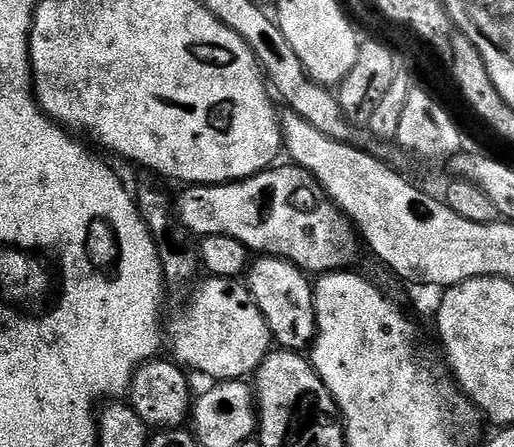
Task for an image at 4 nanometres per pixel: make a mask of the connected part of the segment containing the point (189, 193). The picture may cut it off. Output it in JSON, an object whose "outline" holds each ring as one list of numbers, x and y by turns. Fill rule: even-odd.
{"outline":[[271,166,264,172,257,172,255,176,250,176,247,180,233,180,230,184,192,184,183,187,182,193,176,196,176,215,181,224,186,227,187,233,194,238,205,238,208,236,227,236,228,238,236,238,236,242,240,242,247,250,254,254,263,256,275,256,281,260,287,260,301,268,307,274,325,274,327,272,337,272,346,270,351,267,350,264,358,256,358,244,360,246,360,236,353,224,342,215,342,212,333,200,322,191,322,187,314,181,313,176,300,167,289,166,290,168,278,168,279,166]]}

